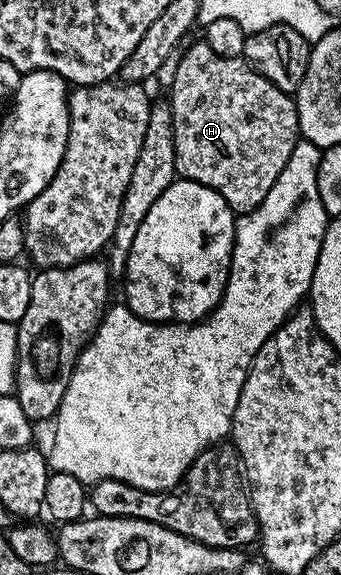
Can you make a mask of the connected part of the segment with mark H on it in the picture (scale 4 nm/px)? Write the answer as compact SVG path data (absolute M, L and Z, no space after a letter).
M204 39L194 42L188 50L186 49L179 54L179 57L181 56L180 62L178 62L179 57L175 62L175 65L177 65L176 70L172 73L172 97L170 96L172 118L174 119L176 172L183 180L197 181L206 187L210 187L218 195L222 195L222 199L226 199L228 206L237 214L243 215L254 211L258 207L258 203L262 203L262 199L266 199L266 195L270 191L270 187L274 187L278 175L282 175L282 167L286 167L286 163L290 159L290 151L294 151L296 142L301 140L296 102L289 94L278 91L278 87L274 87L274 83L270 83L262 75L258 75L258 71L254 71L243 57L223 57L218 55L208 46L207 40Z

